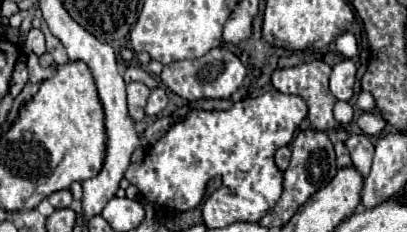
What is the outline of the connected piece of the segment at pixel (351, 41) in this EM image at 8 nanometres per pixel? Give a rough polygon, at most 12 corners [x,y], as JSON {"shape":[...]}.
{"shape":[[350,32],[338,36],[336,48],[346,58],[358,54],[356,38]]}

